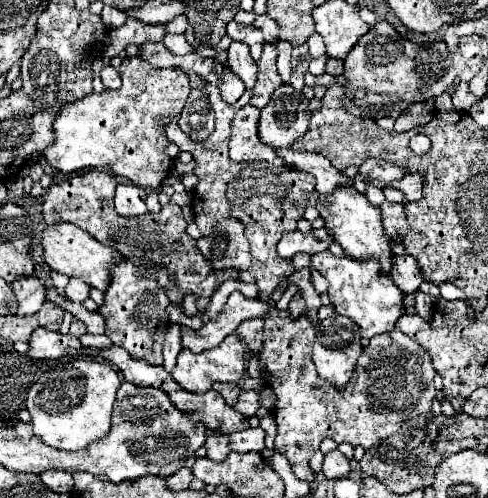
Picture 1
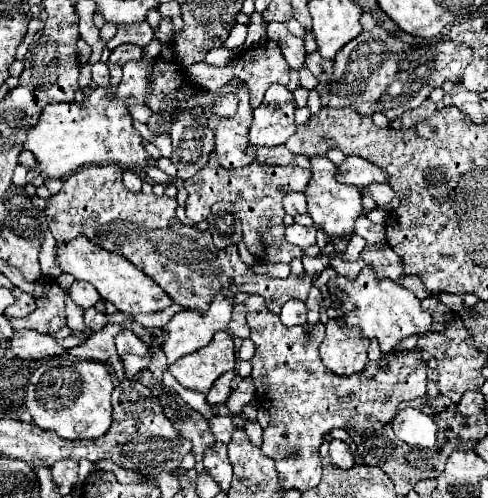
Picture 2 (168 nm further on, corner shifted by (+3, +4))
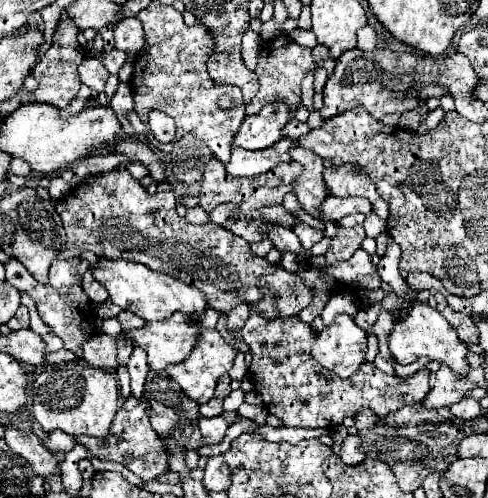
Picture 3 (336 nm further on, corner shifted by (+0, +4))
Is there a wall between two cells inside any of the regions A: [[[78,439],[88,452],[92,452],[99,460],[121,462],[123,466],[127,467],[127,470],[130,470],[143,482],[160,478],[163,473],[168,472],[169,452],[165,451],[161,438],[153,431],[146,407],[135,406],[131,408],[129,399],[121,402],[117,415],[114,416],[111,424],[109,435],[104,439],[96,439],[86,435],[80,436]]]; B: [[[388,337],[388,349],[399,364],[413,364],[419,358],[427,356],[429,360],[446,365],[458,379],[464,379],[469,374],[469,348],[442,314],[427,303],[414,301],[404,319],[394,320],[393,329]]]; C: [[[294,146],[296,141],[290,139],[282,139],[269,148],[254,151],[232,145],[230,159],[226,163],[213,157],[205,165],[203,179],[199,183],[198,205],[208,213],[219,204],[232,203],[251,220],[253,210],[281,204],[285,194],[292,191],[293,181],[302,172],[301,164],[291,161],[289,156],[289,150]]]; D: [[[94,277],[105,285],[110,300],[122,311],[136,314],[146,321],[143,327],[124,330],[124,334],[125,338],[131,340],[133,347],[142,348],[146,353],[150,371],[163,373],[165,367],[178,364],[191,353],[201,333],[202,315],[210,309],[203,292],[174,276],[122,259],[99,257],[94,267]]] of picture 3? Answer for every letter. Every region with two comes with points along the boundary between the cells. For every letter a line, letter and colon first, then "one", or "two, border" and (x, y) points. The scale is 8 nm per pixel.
A: one
B: one
C: two, border (292, 161), (276, 163), (267, 171), (250, 176), (231, 175), (224, 168), (224, 163)
D: two, border (146, 322), (167, 319), (173, 313), (181, 312), (191, 322), (200, 323)

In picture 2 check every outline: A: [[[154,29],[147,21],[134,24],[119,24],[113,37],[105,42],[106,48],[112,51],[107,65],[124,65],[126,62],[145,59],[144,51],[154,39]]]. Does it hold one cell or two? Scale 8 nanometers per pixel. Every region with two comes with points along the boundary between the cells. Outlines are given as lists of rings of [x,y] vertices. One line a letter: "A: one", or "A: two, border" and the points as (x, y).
A: two, border (144, 46), (126, 42), (111, 50)

